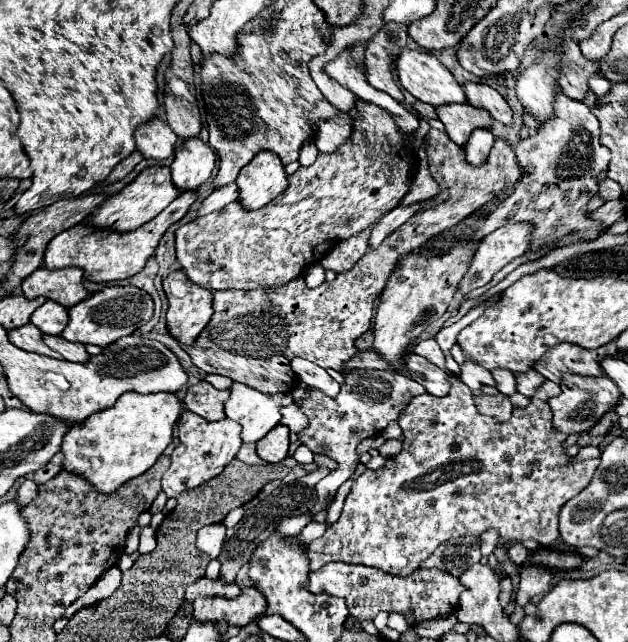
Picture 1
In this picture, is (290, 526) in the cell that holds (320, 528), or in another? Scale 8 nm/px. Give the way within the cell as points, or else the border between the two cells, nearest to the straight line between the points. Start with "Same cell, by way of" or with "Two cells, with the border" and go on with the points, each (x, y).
Two cells, with the border (298, 537), (303, 528), (313, 521)

